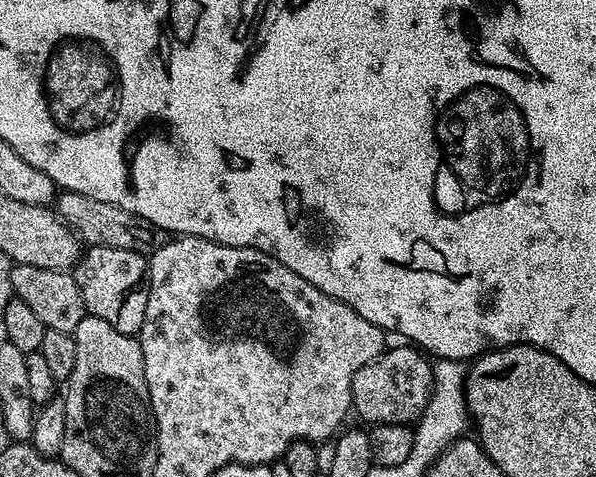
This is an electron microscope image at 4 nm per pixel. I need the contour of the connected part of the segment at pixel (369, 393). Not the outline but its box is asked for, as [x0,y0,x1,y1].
[351,344,433,426]

